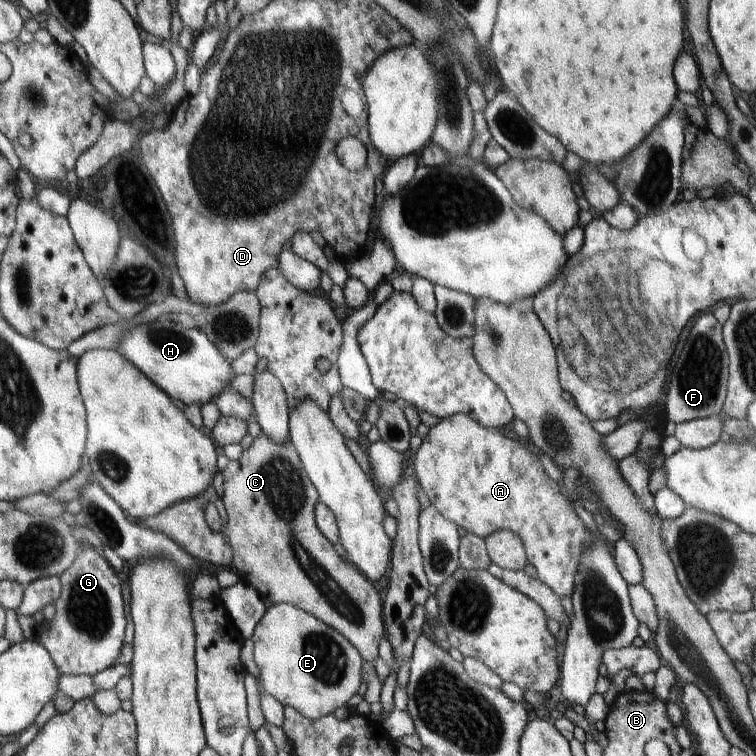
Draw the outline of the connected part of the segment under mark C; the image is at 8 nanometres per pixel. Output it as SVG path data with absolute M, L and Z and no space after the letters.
M260 433L253 438L250 448L247 448L240 458L236 461L229 461L228 466L226 466L224 470L221 470L221 472L222 476L224 476L224 491L222 499L227 514L226 526L222 526L218 512L213 505L207 506L207 509L205 510L205 519L210 525L210 528L213 528L214 532L224 532L224 536L228 538L230 548L232 548L232 562L236 567L240 580L249 584L251 587L254 587L260 593L263 601L266 602L266 600L268 600L272 606L282 603L292 604L294 608L299 608L300 610L306 612L306 614L315 616L318 620L320 620L320 622L324 622L326 626L334 628L334 630L340 632L344 638L347 638L352 643L352 646L358 650L360 656L364 659L364 662L374 663L379 657L378 644L380 644L380 640L385 637L386 633L382 612L383 603L380 599L380 594L370 583L371 580L368 580L350 562L339 556L336 551L334 551L334 548L332 547L333 544L322 534L322 532L320 532L320 530L318 530L318 526L316 526L316 522L314 520L314 509L319 503L319 494L310 478L308 478L308 474L304 470L304 466L298 456L298 453L296 452L296 449L290 441L290 438L286 438L286 442L282 442L282 444L280 444L280 442L274 442L272 438L268 438L266 434Z

